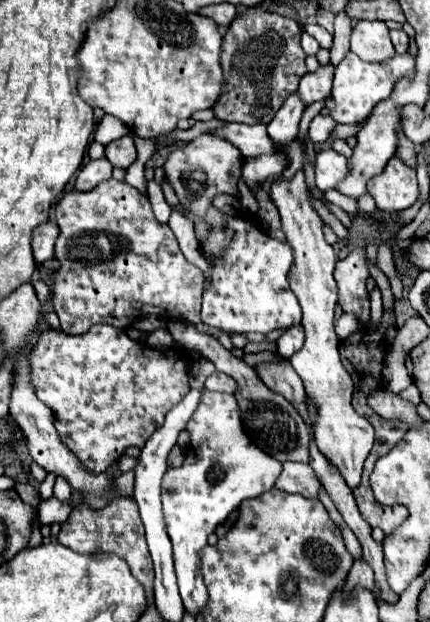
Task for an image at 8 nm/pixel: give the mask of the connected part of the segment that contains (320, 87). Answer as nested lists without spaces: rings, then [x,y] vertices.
[[[332,63],[322,65],[314,73],[308,73],[300,81],[300,89],[298,89],[298,93],[302,95],[302,101],[306,105],[310,105],[314,101],[322,101],[322,99],[330,97],[330,91],[332,91],[332,75],[334,75]]]

